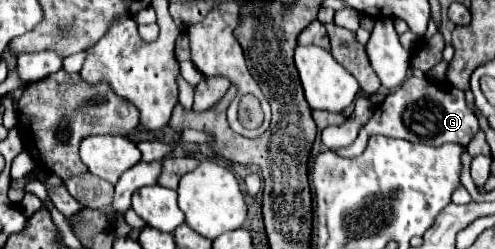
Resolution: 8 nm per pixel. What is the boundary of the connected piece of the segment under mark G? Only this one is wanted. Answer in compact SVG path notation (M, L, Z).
M409 77L397 91L387 95L383 103L375 105L373 115L359 129L355 143L343 149L341 155L357 157L367 147L367 139L371 135L385 135L385 137L397 137L413 143L431 143L431 145L443 145L443 143L467 145L477 131L479 131L477 117L467 107L463 91L455 89L453 85L441 85L429 79Z

